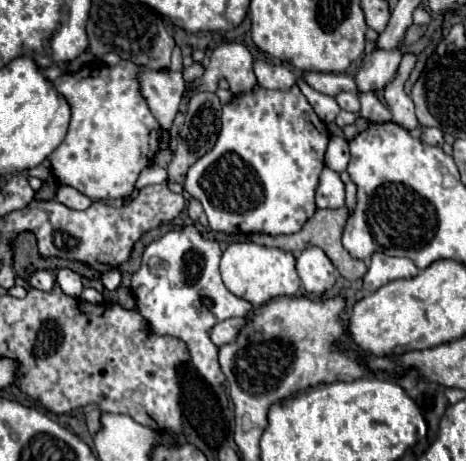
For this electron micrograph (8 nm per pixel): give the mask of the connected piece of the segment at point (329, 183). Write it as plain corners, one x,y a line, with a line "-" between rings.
323,168
321,180
317,186
315,202
319,208
343,208
345,206
345,184
339,174
331,168

